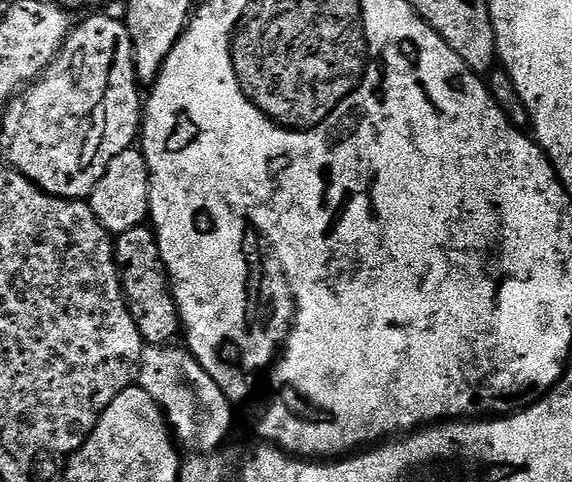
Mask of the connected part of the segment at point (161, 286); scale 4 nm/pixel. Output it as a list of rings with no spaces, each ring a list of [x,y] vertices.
[[[150,226],[134,227],[121,233],[114,240],[115,263],[123,282],[123,294],[127,296],[127,308],[141,333],[144,344],[165,347],[176,342],[183,330],[183,322],[171,291],[171,281],[163,268],[159,242]]]

